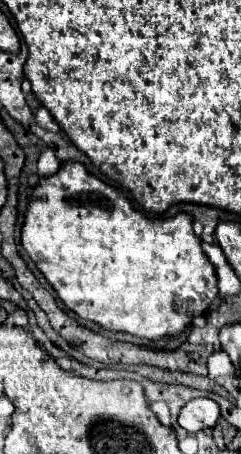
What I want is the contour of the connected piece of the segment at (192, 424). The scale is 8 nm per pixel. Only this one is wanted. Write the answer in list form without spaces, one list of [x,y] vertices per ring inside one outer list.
[[[195,398],[181,408],[179,426],[195,434],[195,432],[213,428],[219,418],[221,418],[221,408],[217,402],[209,398]]]

